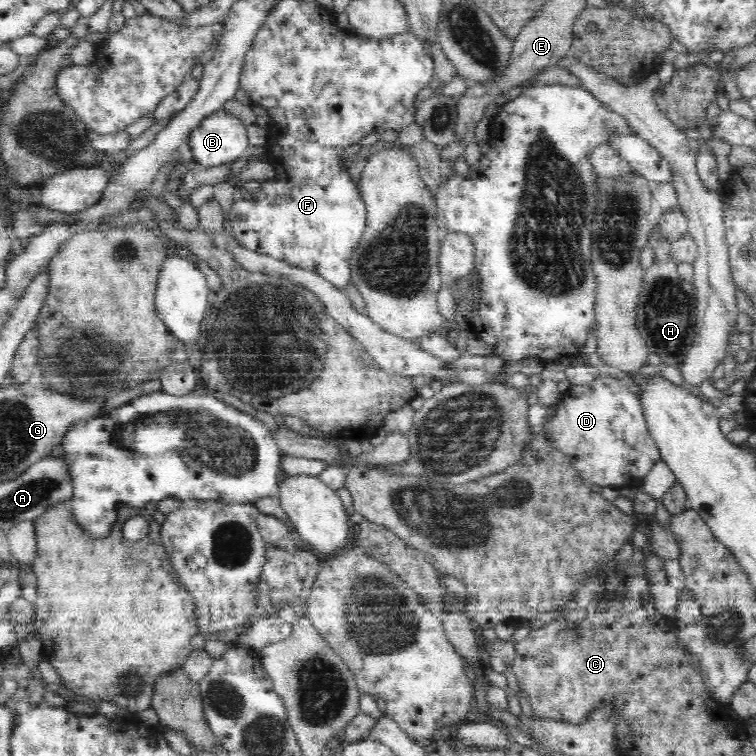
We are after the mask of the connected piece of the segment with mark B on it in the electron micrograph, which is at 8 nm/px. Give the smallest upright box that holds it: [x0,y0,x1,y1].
[188,108,250,167]

